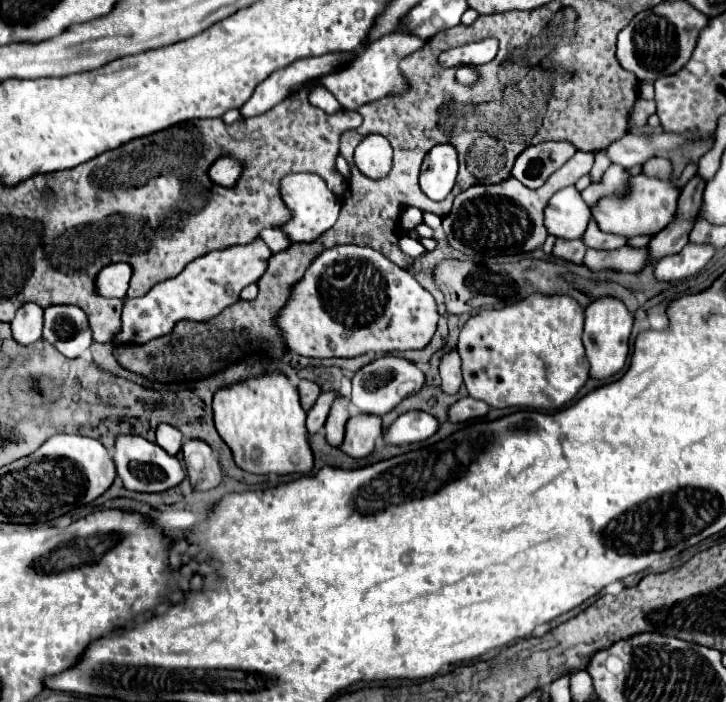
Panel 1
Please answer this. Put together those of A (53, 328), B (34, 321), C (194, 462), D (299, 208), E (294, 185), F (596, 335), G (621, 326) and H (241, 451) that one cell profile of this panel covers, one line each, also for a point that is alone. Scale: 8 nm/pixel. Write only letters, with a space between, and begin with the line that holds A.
A
B
C
D E
F G
H

